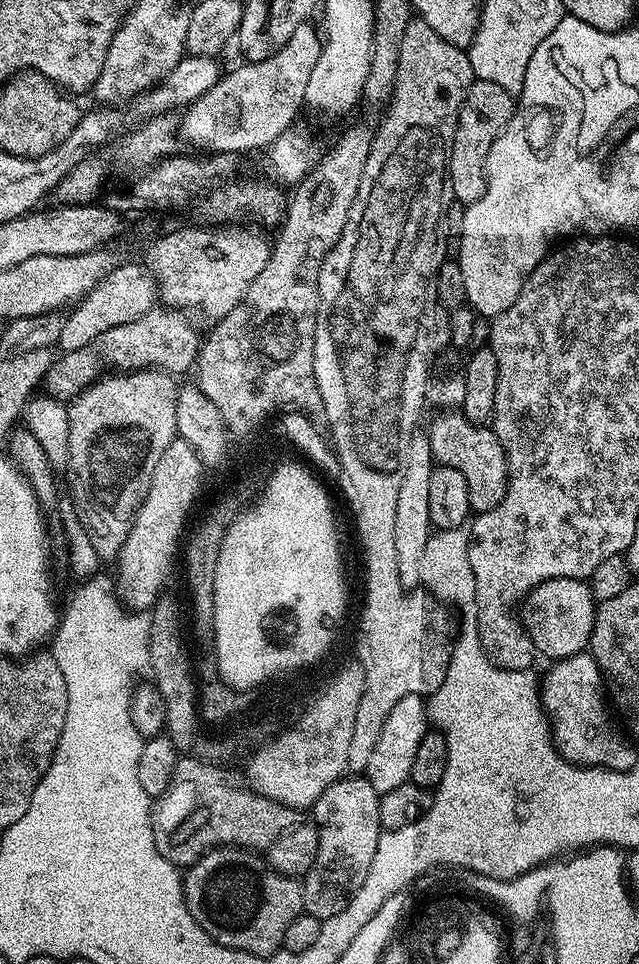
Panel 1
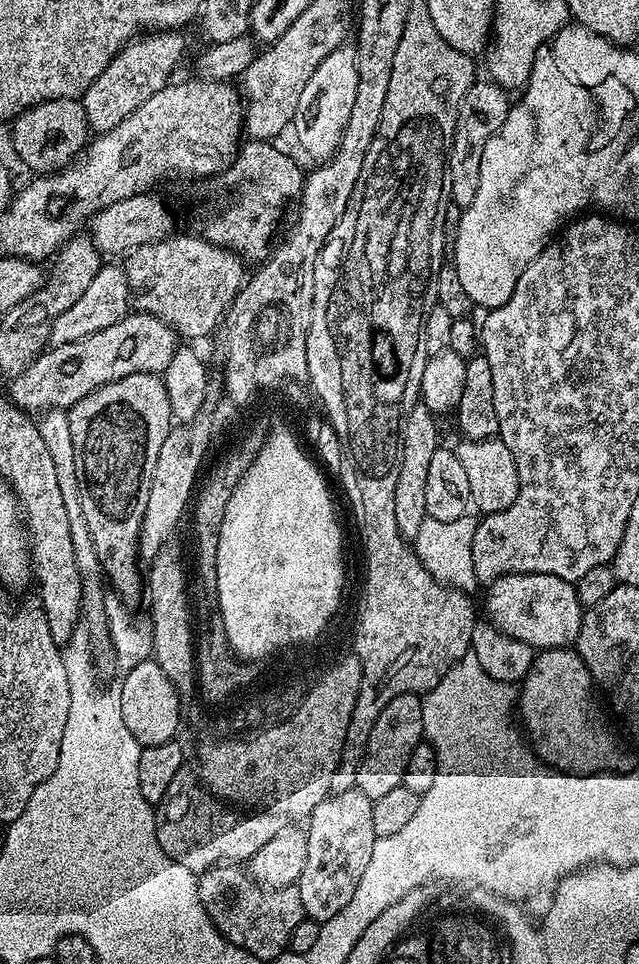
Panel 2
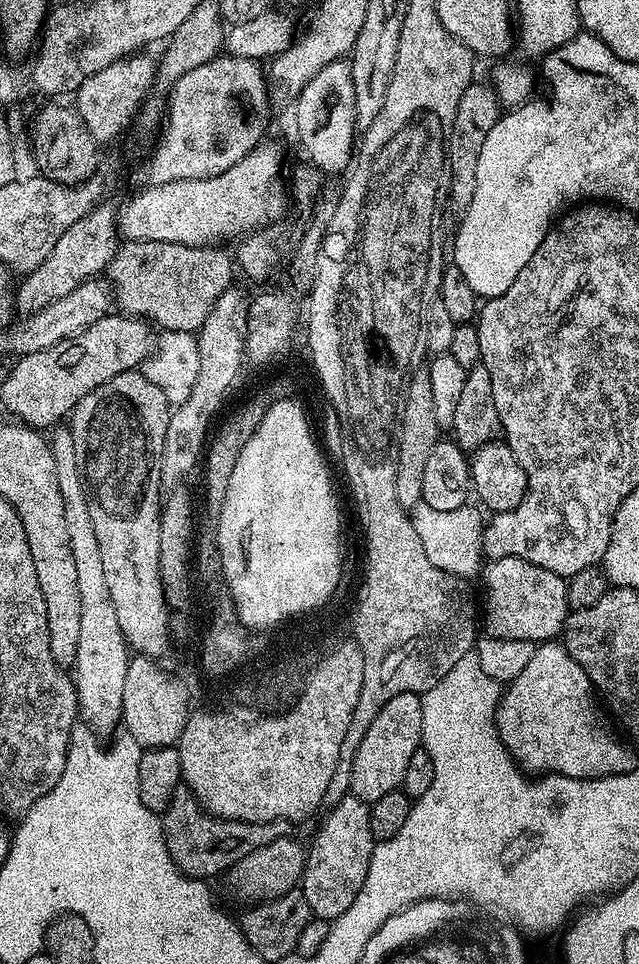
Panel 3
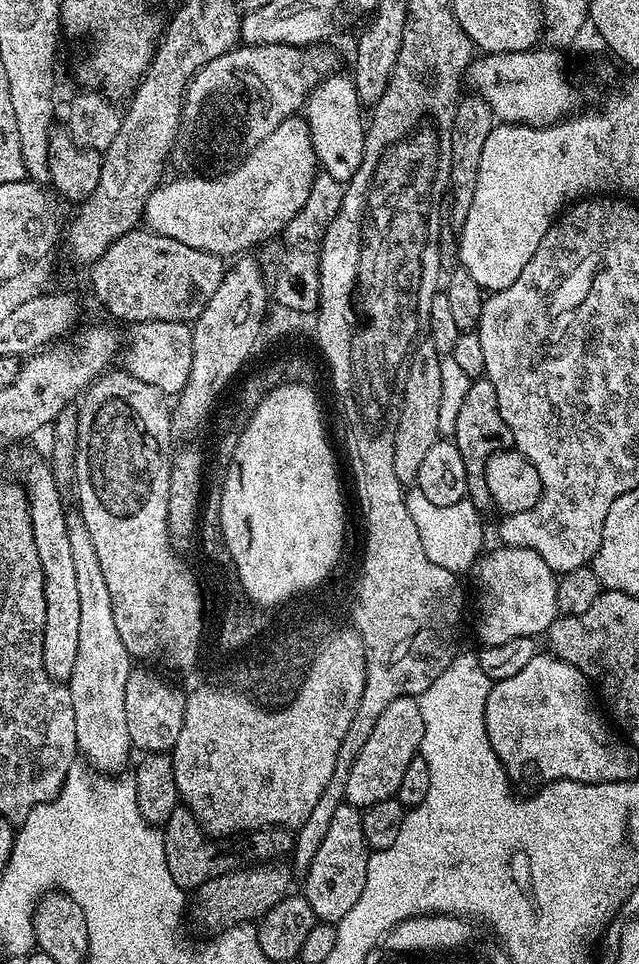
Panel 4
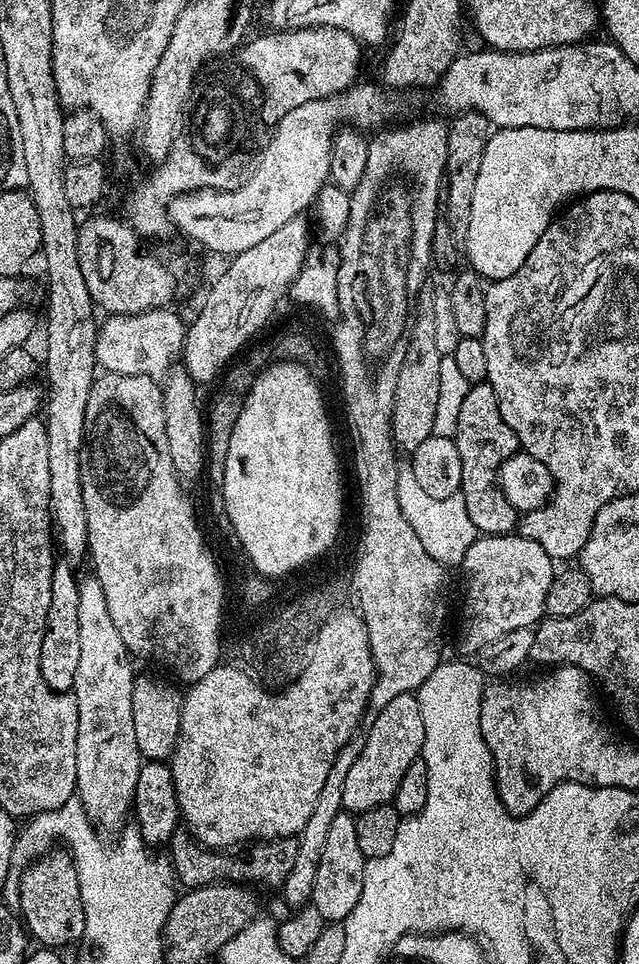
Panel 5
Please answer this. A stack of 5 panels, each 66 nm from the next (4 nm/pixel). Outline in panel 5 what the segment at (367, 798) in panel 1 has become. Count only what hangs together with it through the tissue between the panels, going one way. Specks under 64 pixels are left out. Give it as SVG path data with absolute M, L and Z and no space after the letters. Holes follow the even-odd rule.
M340 811L334 818L326 838L326 847L322 850L322 859L318 862L317 875L314 878L314 894L310 904L322 914L326 922L342 922L358 906L358 897L362 895L364 877L364 855L358 846L358 826L353 813Z

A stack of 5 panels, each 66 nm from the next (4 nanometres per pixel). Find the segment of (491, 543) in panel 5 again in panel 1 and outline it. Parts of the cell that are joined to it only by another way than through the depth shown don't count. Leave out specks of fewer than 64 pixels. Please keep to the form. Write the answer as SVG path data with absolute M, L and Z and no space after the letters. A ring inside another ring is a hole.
M560 576L557 580L542 582L525 596L528 597L524 600L524 612L522 608L524 628L541 657L549 656L549 661L555 662L570 658L588 648L598 604L593 600L592 591L584 580Z

